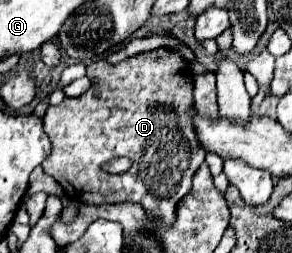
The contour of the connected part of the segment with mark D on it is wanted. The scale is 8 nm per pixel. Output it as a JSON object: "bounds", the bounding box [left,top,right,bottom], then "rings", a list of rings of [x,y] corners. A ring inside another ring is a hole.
{"bounds":[41,49,205,223],"rings":[[[155,49],[155,51],[147,51],[147,53],[139,53],[135,57],[129,57],[117,65],[109,65],[105,61],[93,61],[87,65],[87,77],[91,79],[91,89],[87,93],[83,93],[81,97],[65,97],[63,103],[59,103],[57,107],[49,107],[45,117],[43,117],[43,123],[45,123],[45,133],[49,135],[51,139],[51,153],[49,157],[41,163],[43,171],[47,175],[51,175],[65,191],[67,199],[71,201],[77,201],[77,203],[123,203],[123,201],[133,201],[133,203],[141,203],[153,217],[165,221],[165,223],[173,223],[173,217],[175,217],[175,207],[177,203],[189,193],[191,189],[191,177],[195,175],[195,171],[199,169],[199,165],[205,161],[205,151],[203,147],[199,145],[197,141],[197,133],[195,133],[195,127],[193,127],[193,121],[191,121],[191,115],[195,111],[195,101],[193,101],[193,73],[191,73],[191,65],[177,57],[177,61],[169,61],[169,49]],[[115,157],[127,157],[131,159],[131,169],[127,173],[121,173],[121,175],[113,175],[113,173],[107,173],[103,169],[105,163],[113,161]]]}

